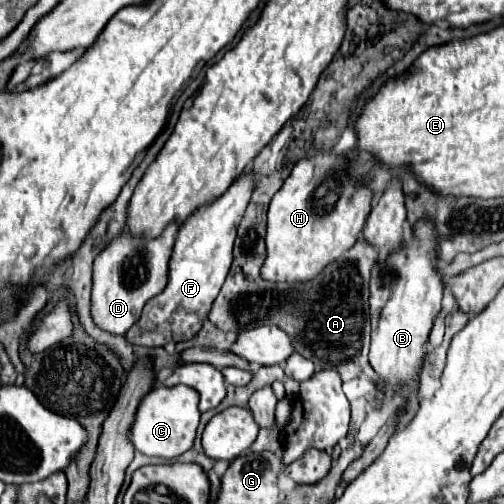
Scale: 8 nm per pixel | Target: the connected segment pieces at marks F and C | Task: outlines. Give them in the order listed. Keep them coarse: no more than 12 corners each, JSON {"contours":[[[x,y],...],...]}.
{"contours":[[[245,172],[179,228],[169,282],[127,330],[159,348],[197,336],[251,198]],[[189,386],[153,388],[131,440],[145,456],[193,446],[199,398]]]}

